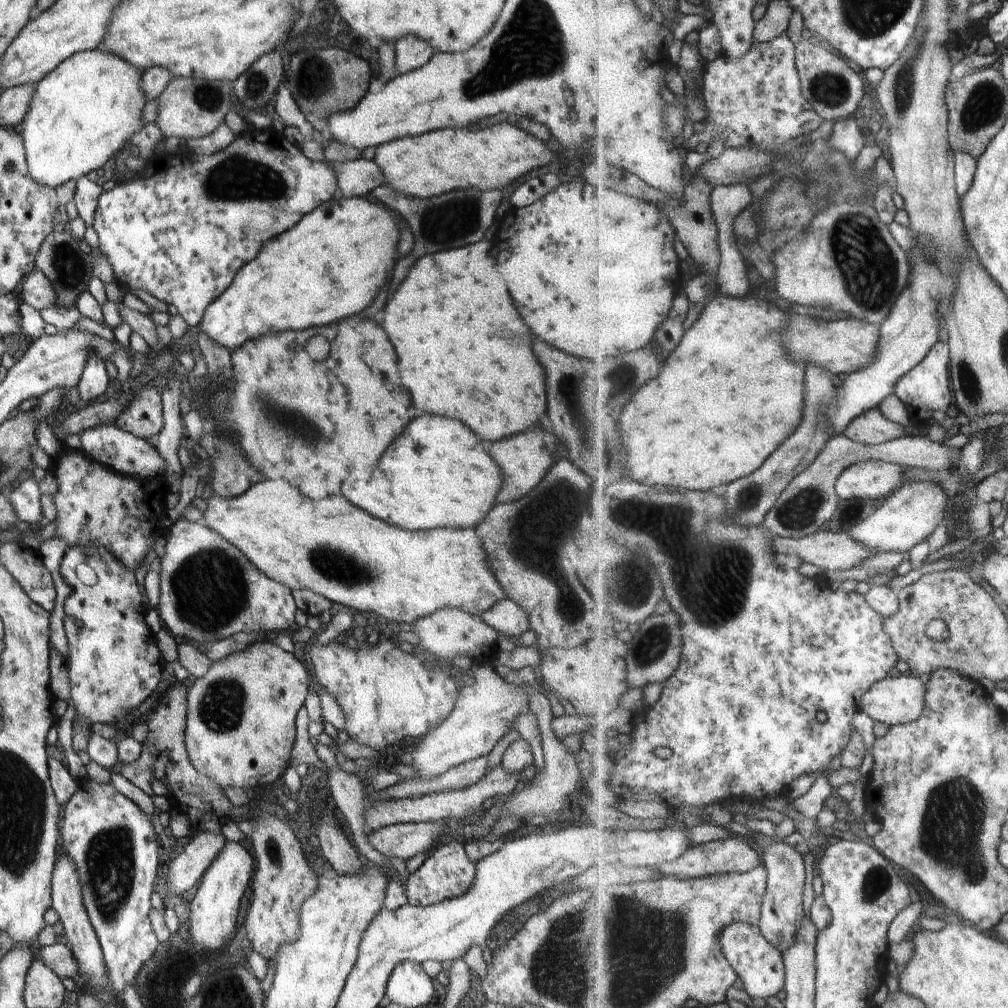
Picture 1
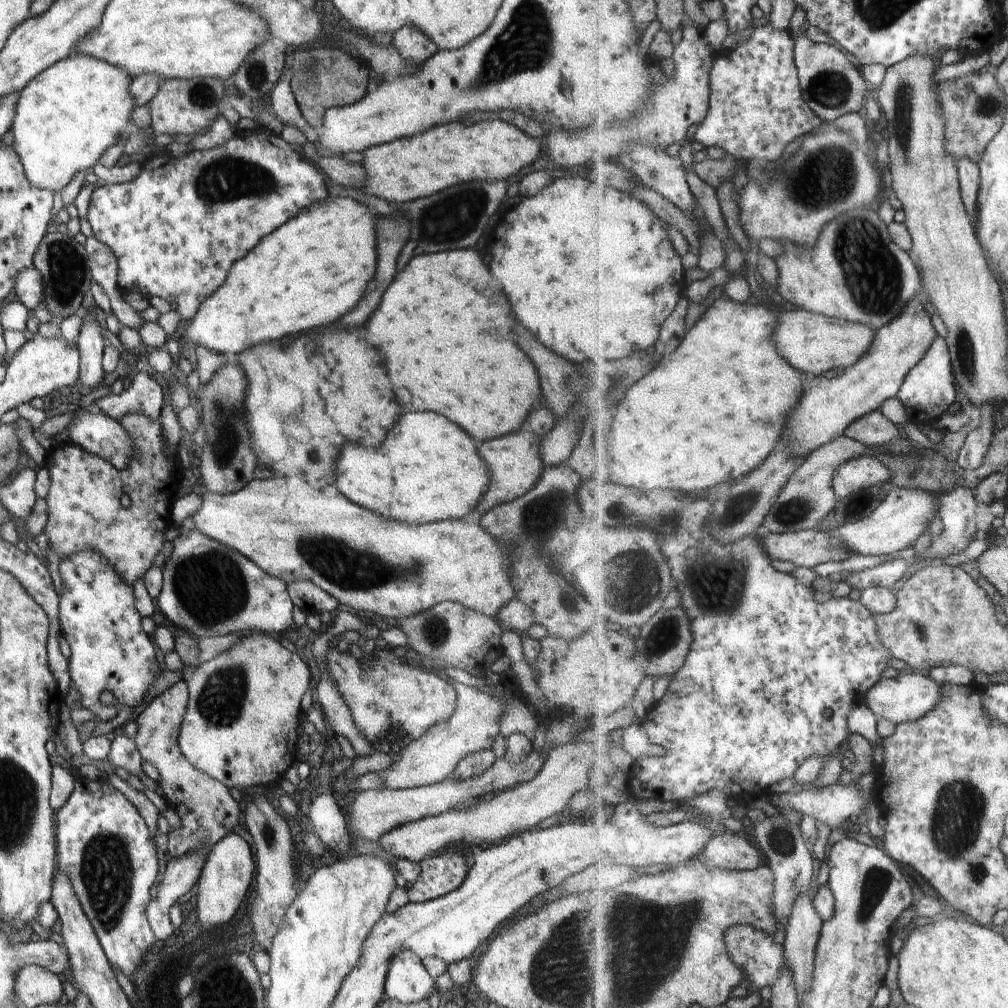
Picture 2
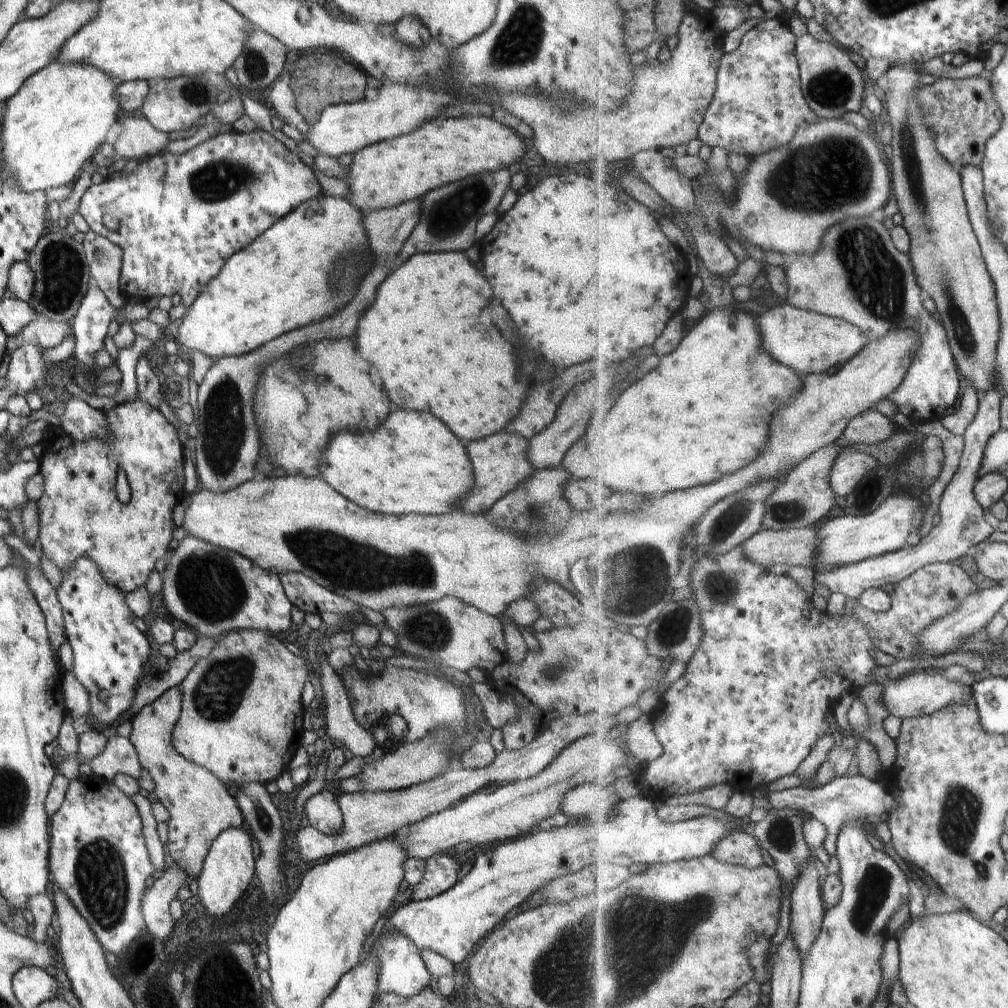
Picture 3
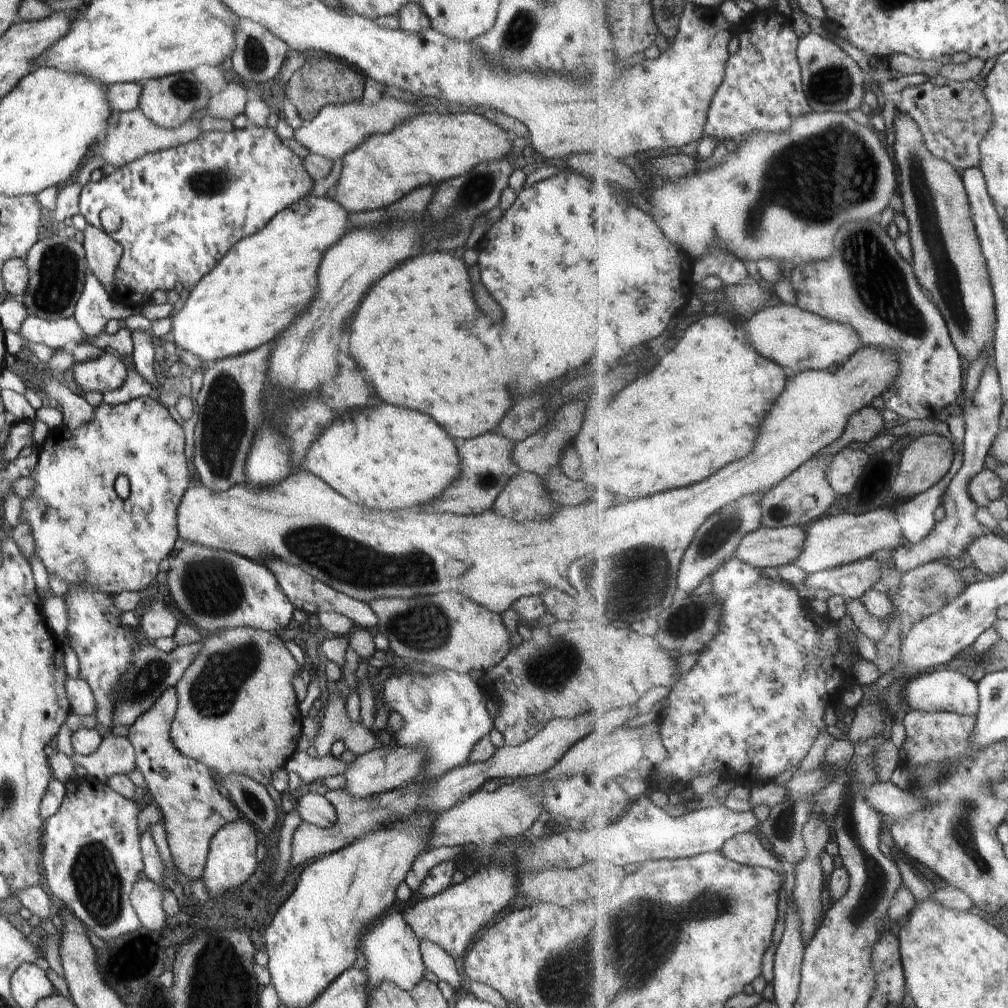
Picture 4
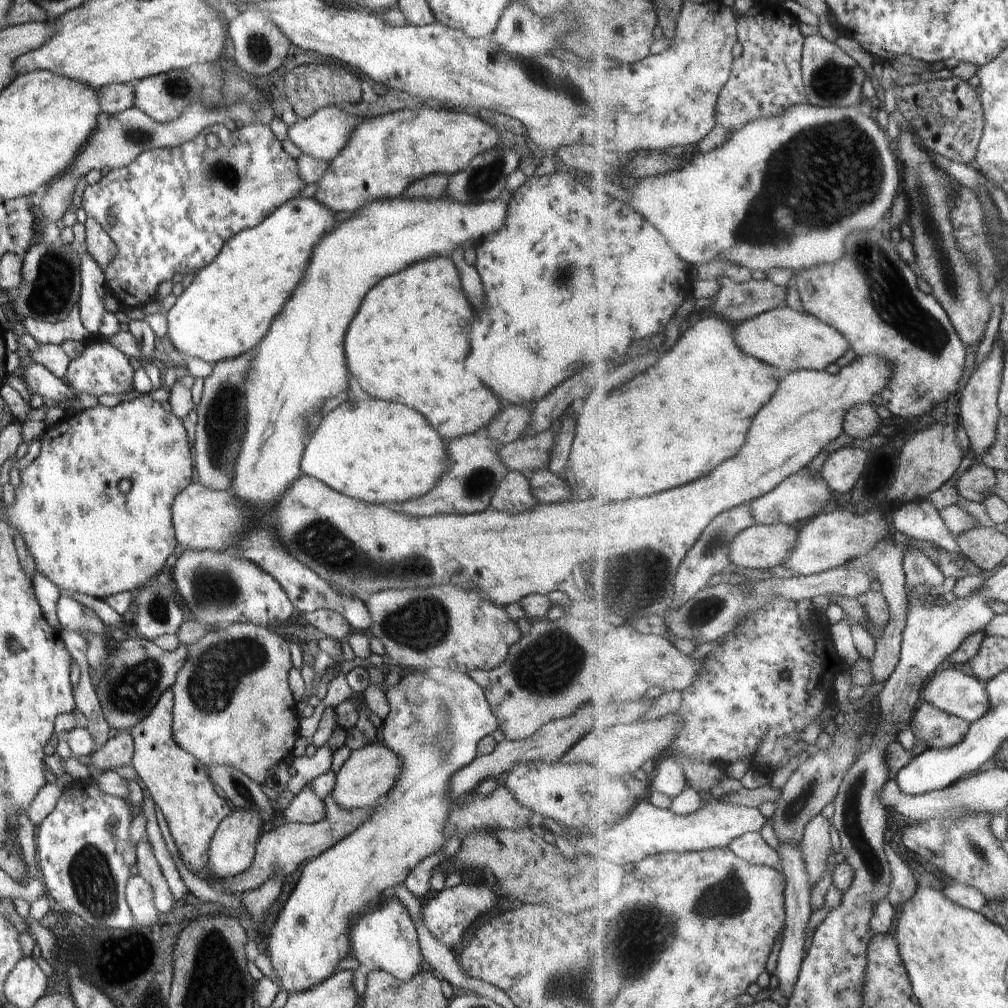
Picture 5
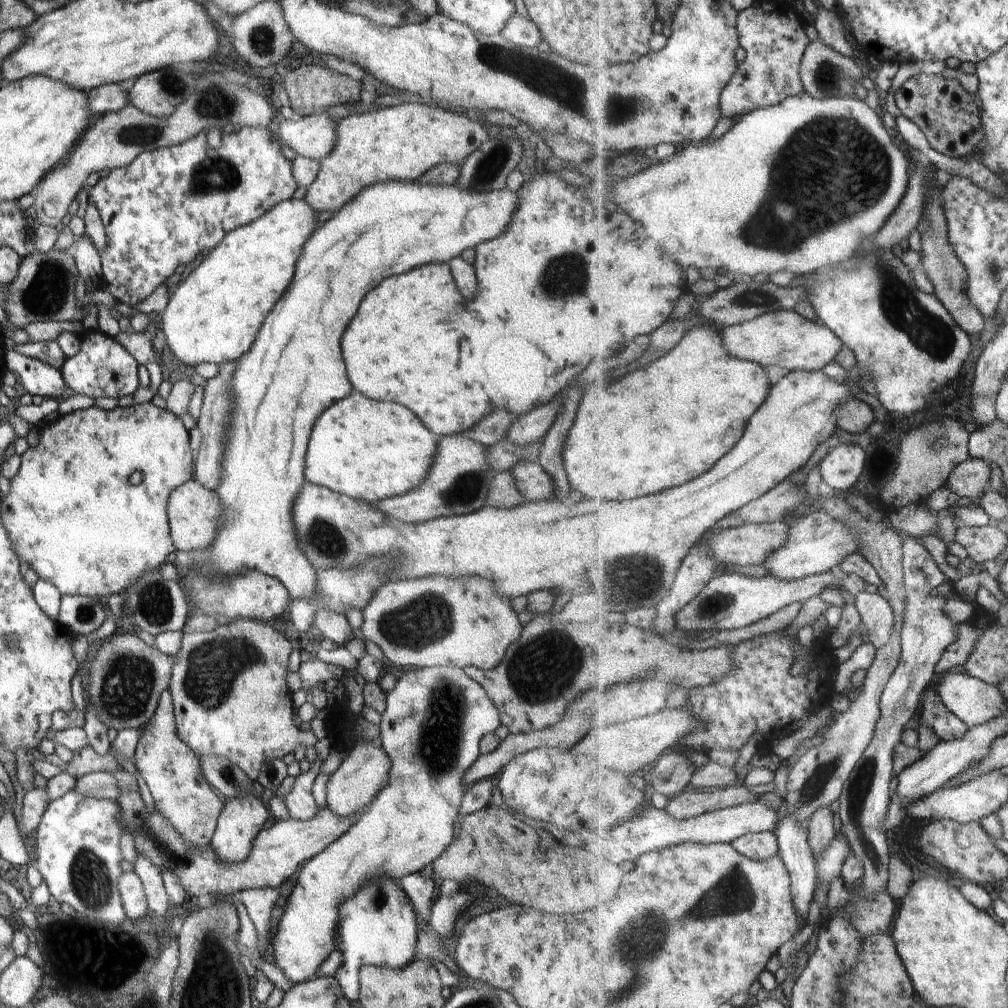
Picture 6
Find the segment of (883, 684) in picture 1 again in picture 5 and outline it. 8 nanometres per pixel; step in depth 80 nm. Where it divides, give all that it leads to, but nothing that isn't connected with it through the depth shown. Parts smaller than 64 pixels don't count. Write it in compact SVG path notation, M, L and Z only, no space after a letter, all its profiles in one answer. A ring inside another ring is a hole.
M951 666L943 667L924 686L924 703L975 723L987 715L991 697L987 684Z

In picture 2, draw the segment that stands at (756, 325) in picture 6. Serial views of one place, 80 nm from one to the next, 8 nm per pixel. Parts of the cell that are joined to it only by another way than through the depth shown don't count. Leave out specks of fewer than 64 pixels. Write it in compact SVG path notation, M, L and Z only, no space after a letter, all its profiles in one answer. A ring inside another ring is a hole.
M802 308L786 310L779 314L775 337L780 354L806 376L823 376L830 370L846 371L860 362L860 358L875 344L876 338L877 331L866 324L856 324L847 319L830 317Z

